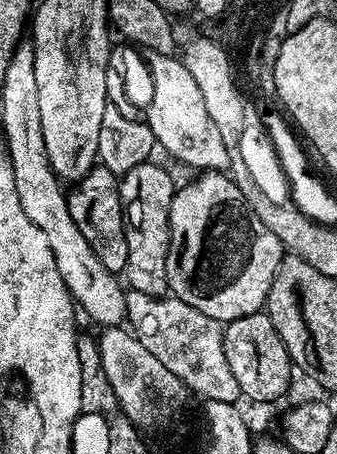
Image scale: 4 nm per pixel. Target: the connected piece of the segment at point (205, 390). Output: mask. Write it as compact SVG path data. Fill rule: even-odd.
M128 289L126 295L126 321L131 322L130 333L140 346L149 348L149 352L153 352L153 356L157 356L157 360L161 360L161 364L165 364L165 368L169 368L190 393L192 390L200 394L207 402L240 401L239 385L233 372L229 372L229 360L225 360L224 323L205 316L205 312L197 312L197 308L174 296L154 298L133 289Z

